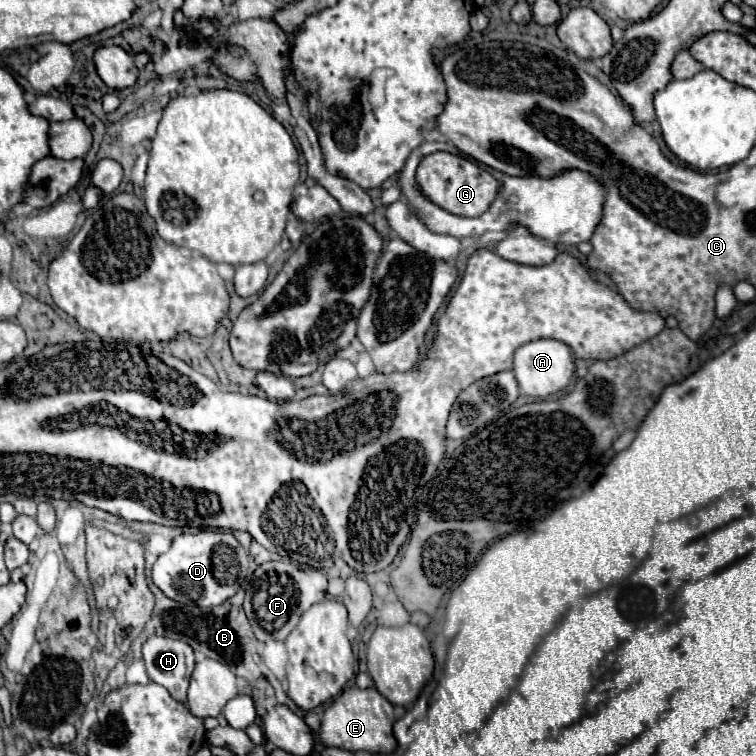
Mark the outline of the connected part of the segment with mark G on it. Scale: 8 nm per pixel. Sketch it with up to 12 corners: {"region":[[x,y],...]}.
{"region":[[426,155],[422,195],[448,213],[482,215],[498,181],[470,159]]}

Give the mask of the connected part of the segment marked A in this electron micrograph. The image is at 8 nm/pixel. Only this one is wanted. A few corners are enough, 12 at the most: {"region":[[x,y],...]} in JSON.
{"region":[[538,339],[516,349],[520,393],[536,399],[574,375],[566,343]]}

